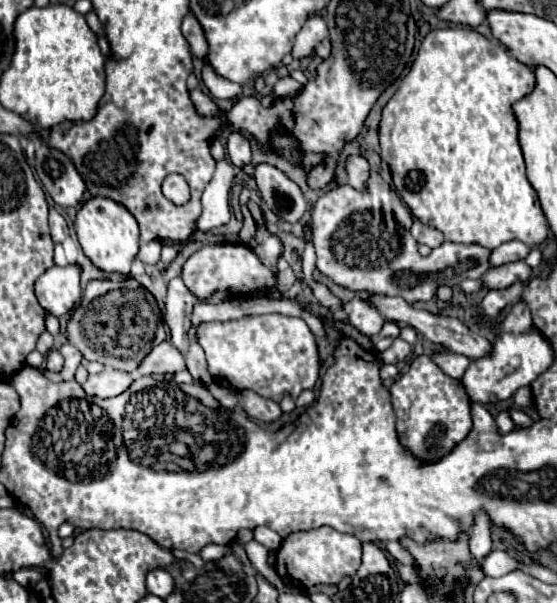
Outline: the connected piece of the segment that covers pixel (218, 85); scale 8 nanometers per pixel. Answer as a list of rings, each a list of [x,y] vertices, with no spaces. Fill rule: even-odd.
[[[204,65],[202,77],[204,77],[204,83],[206,83],[206,87],[210,89],[210,93],[212,93],[214,97],[218,97],[218,99],[230,101],[230,99],[240,97],[240,93],[242,93],[242,87],[240,87],[238,83],[230,83],[228,79],[216,75],[216,73],[212,71],[212,67],[208,67],[208,65]]]

